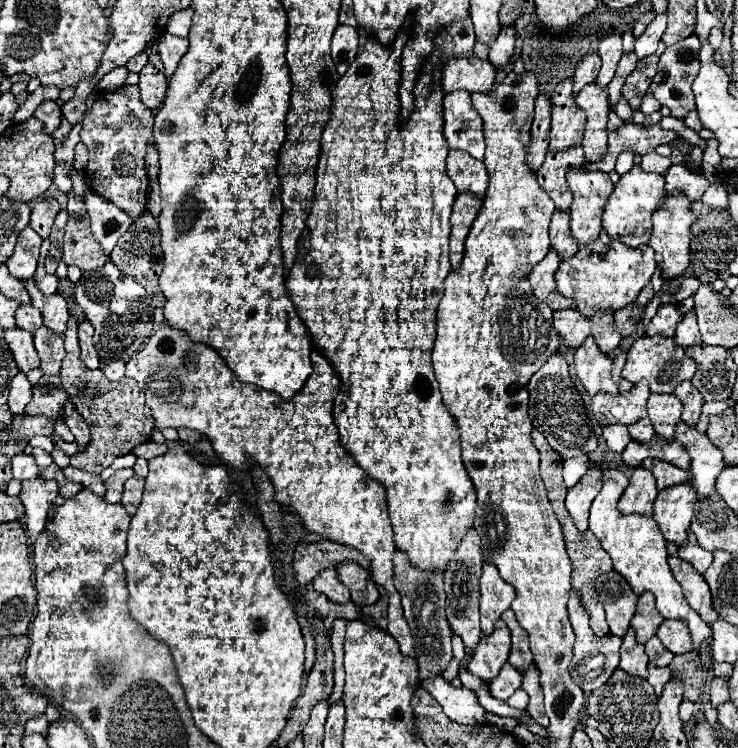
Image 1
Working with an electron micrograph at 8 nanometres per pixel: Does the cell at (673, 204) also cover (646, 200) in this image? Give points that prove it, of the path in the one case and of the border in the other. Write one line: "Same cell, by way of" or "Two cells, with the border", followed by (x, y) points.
Two cells, with the border (649, 244), (651, 239), (650, 227), (653, 226), (652, 215), (656, 212), (656, 209), (660, 208), (667, 194)

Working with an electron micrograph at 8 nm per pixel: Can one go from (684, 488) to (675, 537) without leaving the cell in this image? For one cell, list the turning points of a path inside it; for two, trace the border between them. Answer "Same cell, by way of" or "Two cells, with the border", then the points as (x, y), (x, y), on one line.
Same cell, by way of (682, 502), (673, 535)

